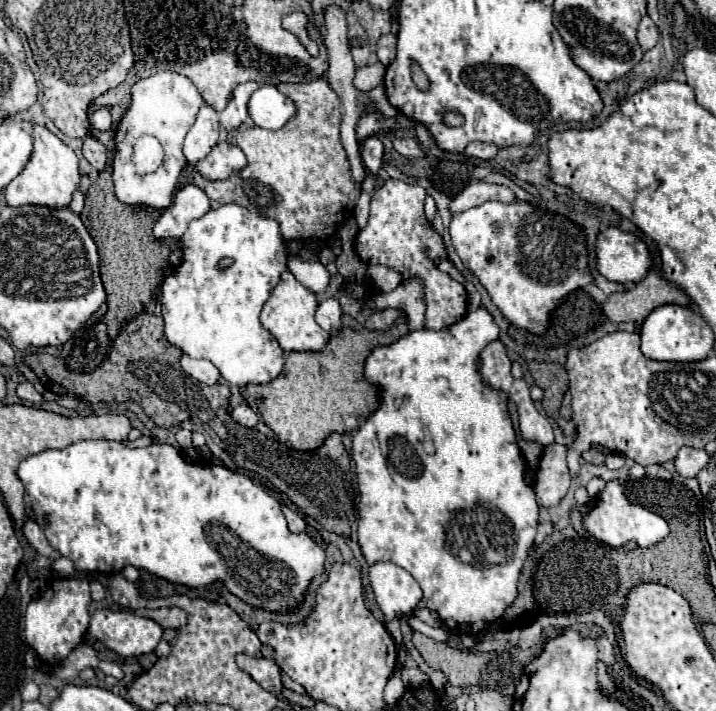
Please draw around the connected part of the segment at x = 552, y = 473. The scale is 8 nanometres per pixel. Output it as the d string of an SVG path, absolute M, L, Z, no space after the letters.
M552 443L544 447L542 461L536 473L534 491L538 495L538 505L552 507L558 505L570 487L570 471L566 467L566 445Z

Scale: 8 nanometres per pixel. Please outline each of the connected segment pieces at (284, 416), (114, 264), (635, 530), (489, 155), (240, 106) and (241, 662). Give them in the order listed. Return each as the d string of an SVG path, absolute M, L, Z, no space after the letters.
M344 315L342 321L340 335L330 337L322 351L286 353L286 365L280 377L266 385L242 387L246 403L262 415L264 423L282 443L296 451L318 449L334 431L344 435L358 429L378 409L380 391L364 379L364 361L378 347L376 333L368 331L350 315Z
M110 169L100 171L100 177L86 193L84 209L80 213L84 225L88 227L92 239L100 253L100 275L104 289L108 293L108 311L104 315L108 325L108 335L114 339L120 329L130 323L146 307L146 297L160 285L164 269L168 267L168 257L174 249L172 241L160 241L152 235L152 227L160 215L158 209L142 205L126 205L116 199L112 189Z
M634 463L630 469L628 469L628 477L626 479L612 479L606 483L604 491L598 495L598 499L594 501L594 507L592 511L582 519L582 527L592 535L596 537L598 541L604 541L606 545L610 547L622 547L624 543L628 541L634 541L638 543L638 547L650 547L654 543L660 543L664 537L668 537L670 529L668 529L668 523L648 511L646 507L640 507L640 505L634 505L632 501L628 501L626 497L626 487L628 483L632 481L638 481L640 477L644 477L644 467Z
M480 141L470 143L464 151L466 157L478 157L478 159L494 159L496 153L498 153L498 147L494 143L480 143Z
M248 81L248 83L240 83L240 85L234 89L234 99L232 99L232 101L228 103L228 107L220 113L220 125L222 125L226 131L238 129L249 117L248 99L250 99L250 95L252 95L258 87L260 87L260 83Z
M238 653L236 655L236 665L240 669L244 669L246 673L250 673L254 677L256 683L260 683L266 691L274 693L274 695L280 695L282 693L282 681L280 681L280 667L266 659L266 657L260 657L260 659L254 659L254 657L248 657L244 653Z

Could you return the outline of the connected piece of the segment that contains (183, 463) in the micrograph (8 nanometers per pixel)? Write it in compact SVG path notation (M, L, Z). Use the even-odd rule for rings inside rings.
M96 439L96 441L78 441L72 443L64 449L48 449L42 451L38 455L32 455L28 459L24 459L18 467L18 477L26 487L30 505L34 509L34 513L44 513L44 535L50 541L50 545L60 551L64 557L68 557L74 567L78 571L100 571L100 573L120 573L126 565L134 565L136 569L146 569L162 579L168 579L172 583L182 583L188 587L206 587L214 581L226 583L228 591L232 595L236 595L238 599L242 599L244 603L256 607L256 609L264 609L270 613L290 613L296 611L308 591L308 585L314 577L322 575L324 571L324 549L306 533L292 533L286 525L286 519L282 515L280 503L268 495L262 487L254 485L246 475L240 475L236 471L230 471L222 465L200 465L196 461L188 461L186 455L168 445L168 443L152 443L148 447L136 447L130 449L120 441L106 441L106 439Z

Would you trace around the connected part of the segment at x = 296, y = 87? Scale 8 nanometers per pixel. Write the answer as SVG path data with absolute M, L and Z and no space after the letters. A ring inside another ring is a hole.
M318 79L312 83L282 83L278 85L278 89L296 103L296 117L278 131L268 131L260 127L238 131L236 143L248 157L248 165L226 181L210 181L204 191L210 199L212 209L218 209L226 203L236 203L250 211L258 211L258 215L266 215L278 221L280 233L286 241L328 239L354 213L356 201L360 197L358 185L350 177L350 163L346 151L340 143L340 99L326 83L326 79Z

